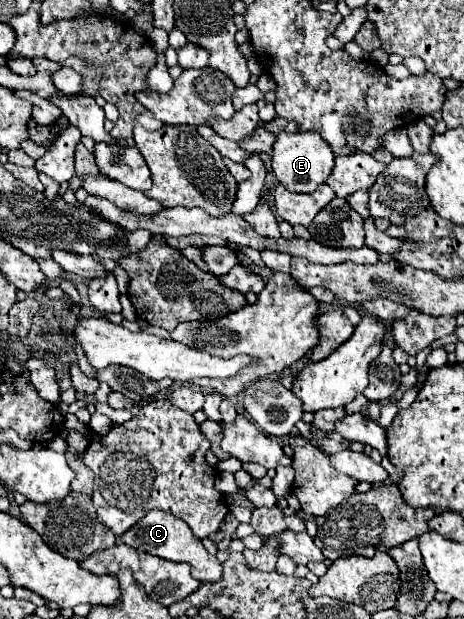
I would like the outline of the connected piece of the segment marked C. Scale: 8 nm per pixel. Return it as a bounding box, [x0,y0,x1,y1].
[121,510,223,582]

